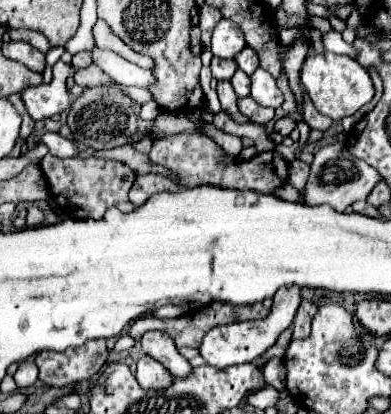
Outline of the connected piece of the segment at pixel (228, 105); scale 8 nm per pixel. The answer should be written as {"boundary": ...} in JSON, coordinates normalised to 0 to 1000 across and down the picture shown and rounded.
{"boundary":[[[558,198],[558,237],[563,237],[563,251],[568,251],[568,266],[609,300],[624,300],[624,295],[639,295],[604,256],[604,242],[609,232],[598,227],[593,217],[593,203],[588,198]]]}

